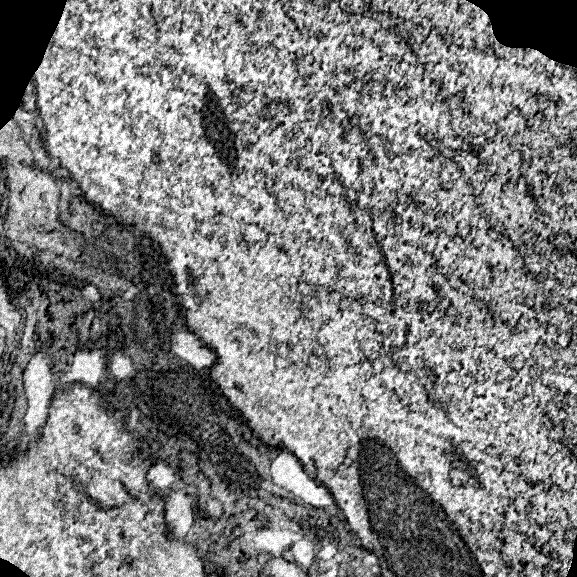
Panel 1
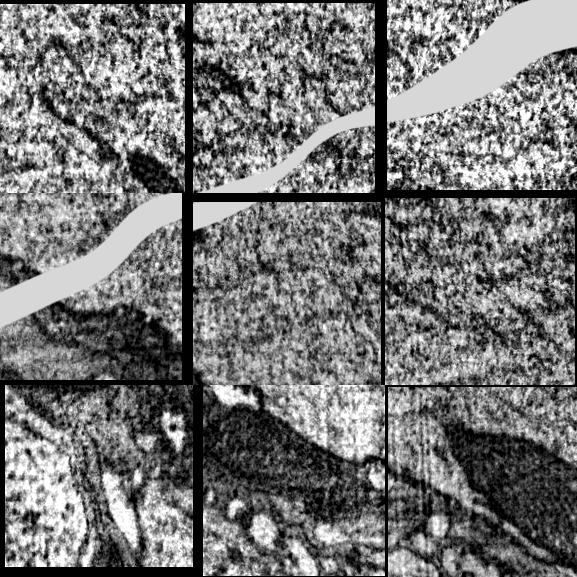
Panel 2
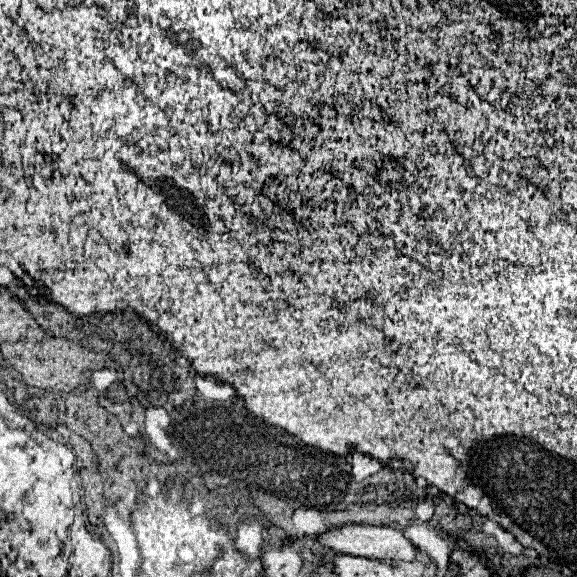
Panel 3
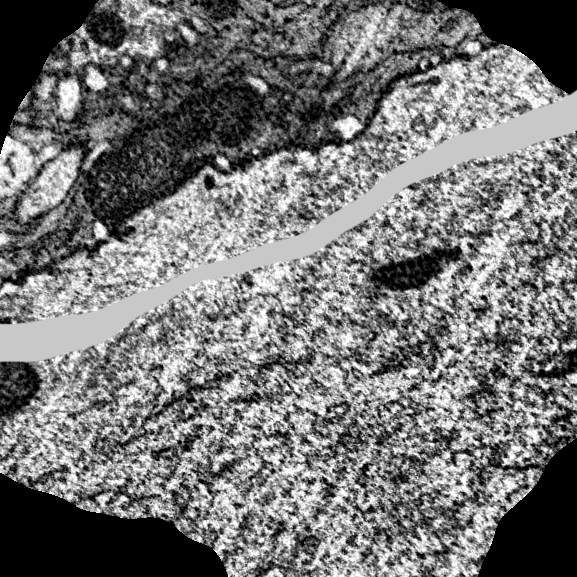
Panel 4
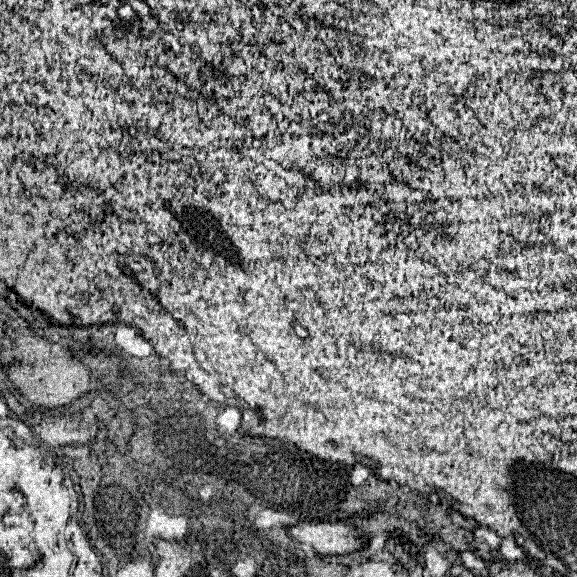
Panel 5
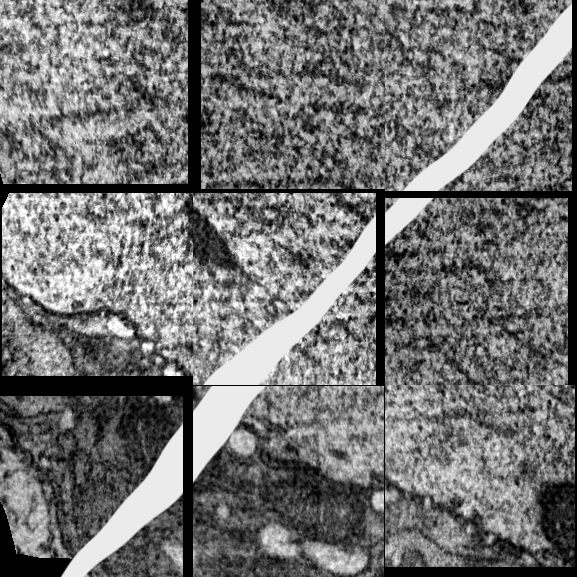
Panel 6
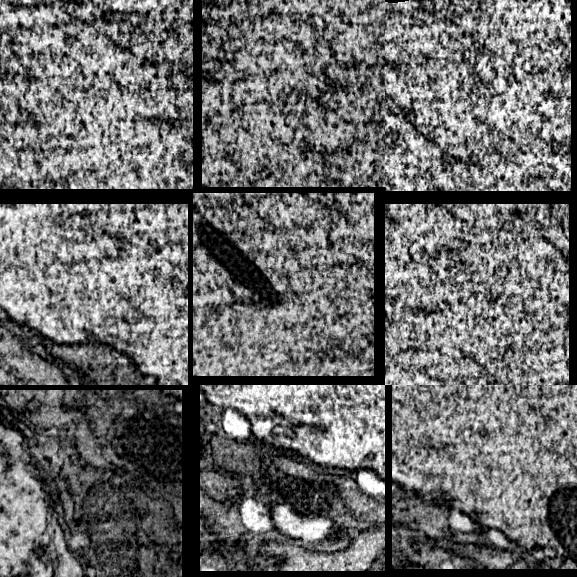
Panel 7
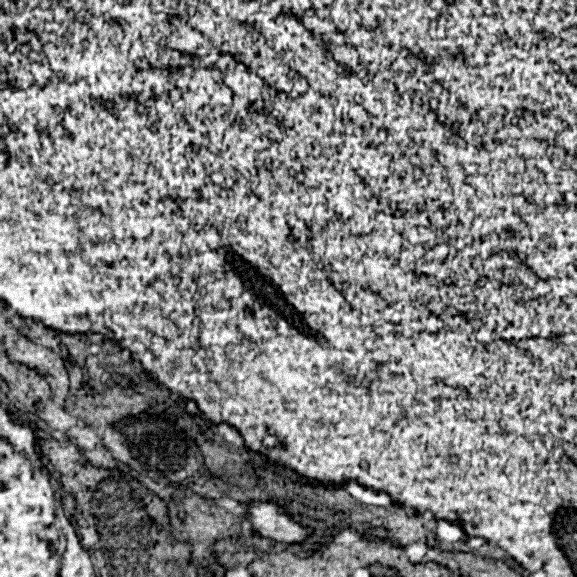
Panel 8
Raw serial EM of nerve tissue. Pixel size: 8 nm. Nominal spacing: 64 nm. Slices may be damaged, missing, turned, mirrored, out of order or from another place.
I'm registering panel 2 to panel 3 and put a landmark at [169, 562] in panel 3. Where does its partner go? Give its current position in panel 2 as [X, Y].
[179, 560]

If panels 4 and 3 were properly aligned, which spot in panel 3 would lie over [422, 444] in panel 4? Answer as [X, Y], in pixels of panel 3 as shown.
[321, 102]

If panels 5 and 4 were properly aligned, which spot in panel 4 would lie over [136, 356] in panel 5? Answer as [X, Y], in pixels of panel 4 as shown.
[324, 116]

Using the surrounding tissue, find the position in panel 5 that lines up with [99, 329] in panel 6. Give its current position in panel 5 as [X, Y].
[107, 347]

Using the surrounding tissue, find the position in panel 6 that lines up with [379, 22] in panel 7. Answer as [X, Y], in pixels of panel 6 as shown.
[362, 10]

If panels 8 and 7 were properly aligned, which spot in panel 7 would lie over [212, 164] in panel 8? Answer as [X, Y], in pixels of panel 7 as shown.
[221, 158]

